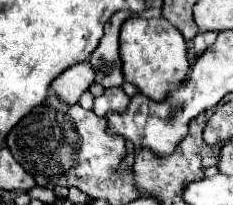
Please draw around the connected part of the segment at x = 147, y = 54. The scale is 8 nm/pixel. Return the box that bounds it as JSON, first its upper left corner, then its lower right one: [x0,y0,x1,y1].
[121,17,189,101]

